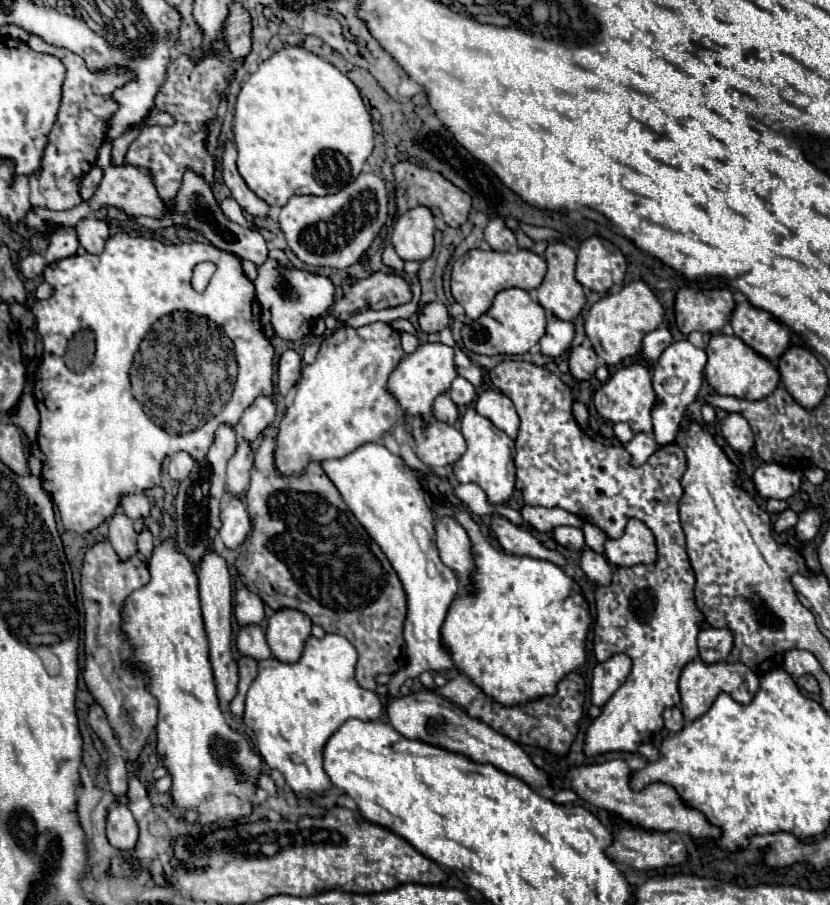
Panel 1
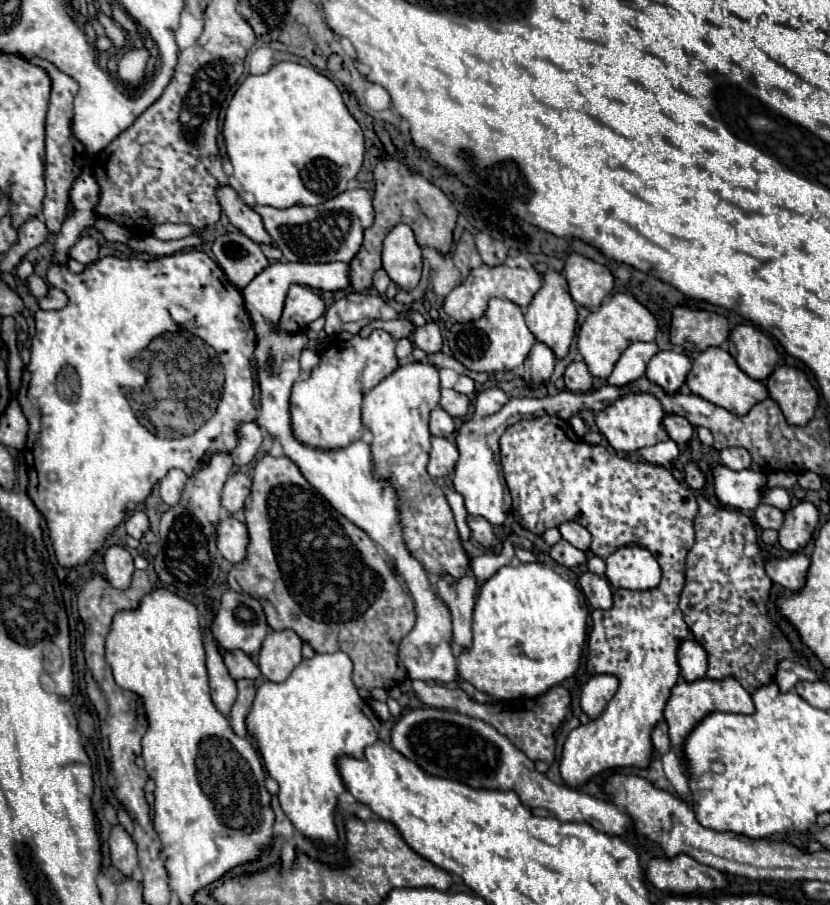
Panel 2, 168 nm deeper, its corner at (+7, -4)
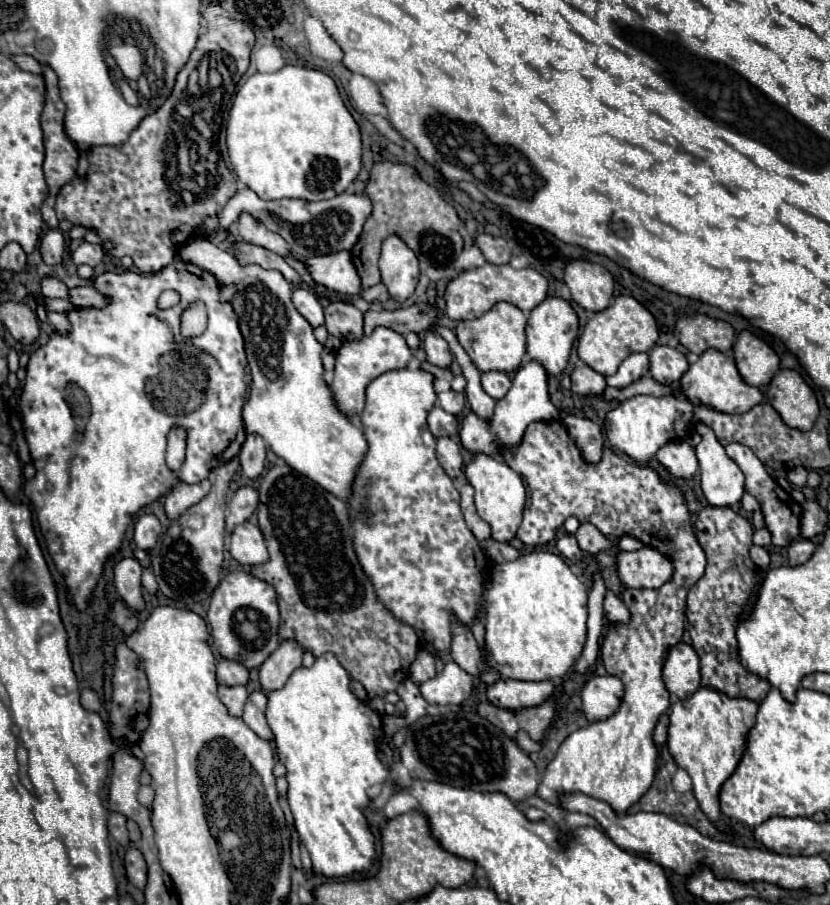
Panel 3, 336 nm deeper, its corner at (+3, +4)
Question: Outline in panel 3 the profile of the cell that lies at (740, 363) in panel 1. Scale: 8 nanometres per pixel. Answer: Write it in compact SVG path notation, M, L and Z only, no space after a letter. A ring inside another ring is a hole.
M707 349L705 353L701 353L699 361L693 363L681 377L681 391L689 401L693 403L701 401L705 405L713 405L713 409L721 409L723 413L745 413L763 399L759 387L743 381L733 357L725 355L719 349Z

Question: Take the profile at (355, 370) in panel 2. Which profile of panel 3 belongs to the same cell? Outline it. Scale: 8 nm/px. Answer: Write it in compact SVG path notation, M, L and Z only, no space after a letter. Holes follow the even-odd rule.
M377 327L369 337L361 337L361 339L351 339L345 341L337 353L335 353L335 377L331 387L333 399L339 407L339 411L351 419L353 415L363 413L363 405L365 405L365 387L379 375L383 375L385 371L391 369L403 369L407 367L411 359L411 349L407 347L403 335L395 333L389 327Z

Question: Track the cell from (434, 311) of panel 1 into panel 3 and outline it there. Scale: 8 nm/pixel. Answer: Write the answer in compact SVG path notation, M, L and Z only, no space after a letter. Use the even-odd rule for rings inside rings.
M427 331L423 337L423 347L427 351L427 361L431 365L439 365L439 367L449 367L451 365L451 349L447 345L447 341L435 333L435 331Z

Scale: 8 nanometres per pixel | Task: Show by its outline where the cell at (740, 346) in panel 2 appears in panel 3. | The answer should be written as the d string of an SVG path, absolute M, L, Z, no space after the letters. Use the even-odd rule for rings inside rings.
M741 331L733 343L733 357L741 377L755 387L767 387L771 377L779 371L777 353L751 331Z

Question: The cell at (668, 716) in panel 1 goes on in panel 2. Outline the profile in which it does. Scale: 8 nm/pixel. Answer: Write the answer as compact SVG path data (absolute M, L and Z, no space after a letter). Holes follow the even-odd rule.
M659 721L653 729L653 735L651 735L651 741L653 741L653 747L657 753L669 753L671 751L671 745L669 745L669 735L667 735L667 723L665 721Z

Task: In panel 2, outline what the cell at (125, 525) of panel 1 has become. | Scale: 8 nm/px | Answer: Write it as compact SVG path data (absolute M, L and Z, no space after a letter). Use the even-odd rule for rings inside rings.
M111 545L105 551L105 571L107 571L107 581L115 589L127 589L131 585L131 575L135 571L133 567L133 557L125 547Z

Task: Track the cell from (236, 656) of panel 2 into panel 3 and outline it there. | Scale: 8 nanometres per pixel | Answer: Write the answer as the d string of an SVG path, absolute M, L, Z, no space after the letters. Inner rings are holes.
M221 659L217 663L217 681L223 685L247 685L249 669L239 661Z

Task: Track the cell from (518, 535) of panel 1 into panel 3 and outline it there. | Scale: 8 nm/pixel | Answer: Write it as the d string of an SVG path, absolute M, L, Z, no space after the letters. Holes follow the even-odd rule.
M465 483L461 487L461 509L463 509L463 515L465 515L465 521L467 521L467 527L471 529L471 533L477 537L477 539L489 539L491 537L491 529L489 525L477 515L477 509L475 509L475 503L473 503L473 487L469 483Z

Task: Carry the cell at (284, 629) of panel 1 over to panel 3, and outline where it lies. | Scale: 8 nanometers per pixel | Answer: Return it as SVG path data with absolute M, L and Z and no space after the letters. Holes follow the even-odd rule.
M281 641L269 659L259 667L259 681L265 691L281 689L289 675L301 665L303 649L297 641Z

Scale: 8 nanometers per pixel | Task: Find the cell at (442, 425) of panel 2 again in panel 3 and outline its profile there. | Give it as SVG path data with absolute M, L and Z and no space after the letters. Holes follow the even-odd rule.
M435 405L435 407L429 411L427 425L429 425L433 437L457 437L457 435L459 435L457 417L451 415L451 413L447 413L447 411L441 409L439 405Z

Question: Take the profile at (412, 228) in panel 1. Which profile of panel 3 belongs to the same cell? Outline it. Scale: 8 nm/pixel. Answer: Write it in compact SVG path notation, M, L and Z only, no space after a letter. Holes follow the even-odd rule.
M391 235L383 241L379 269L393 299L405 301L413 295L419 281L419 259L399 235Z

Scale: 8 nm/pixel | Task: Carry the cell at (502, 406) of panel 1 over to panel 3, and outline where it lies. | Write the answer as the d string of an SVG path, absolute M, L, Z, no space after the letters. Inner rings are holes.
M485 371L481 373L481 385L487 395L493 399L501 399L511 389L511 379L501 371Z

